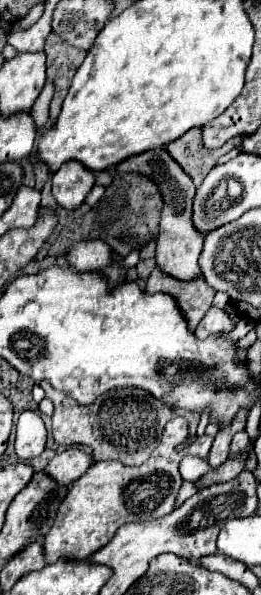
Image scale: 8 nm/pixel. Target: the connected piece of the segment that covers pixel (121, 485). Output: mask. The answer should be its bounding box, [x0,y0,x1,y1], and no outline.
[45,417,213,563]

